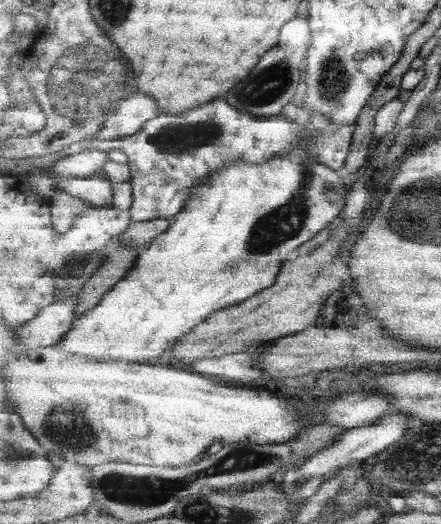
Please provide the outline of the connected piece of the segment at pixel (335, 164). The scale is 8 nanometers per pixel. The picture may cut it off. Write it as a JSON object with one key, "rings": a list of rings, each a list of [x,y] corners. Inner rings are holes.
{"rings":[[[212,100],[208,104],[191,108],[182,114],[161,114],[158,118],[148,121],[140,132],[118,140],[94,142],[94,148],[102,152],[110,152],[110,150],[118,148],[131,159],[132,177],[129,181],[133,190],[133,204],[129,211],[133,222],[150,222],[156,219],[172,220],[185,209],[193,190],[200,186],[205,178],[212,176],[234,160],[248,164],[262,164],[272,160],[275,156],[282,156],[293,150],[307,150],[312,156],[317,156],[320,164],[325,164],[332,170],[338,171],[340,168],[345,168],[347,155],[351,151],[353,143],[354,131],[355,124],[313,129],[298,125],[295,121],[290,122],[287,116],[255,118],[252,114],[234,108],[226,100]]]}

